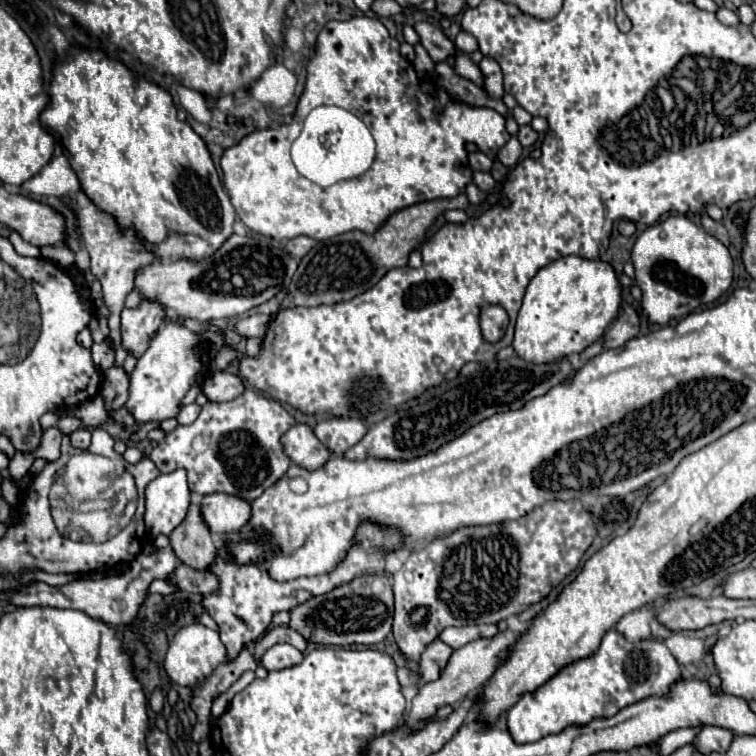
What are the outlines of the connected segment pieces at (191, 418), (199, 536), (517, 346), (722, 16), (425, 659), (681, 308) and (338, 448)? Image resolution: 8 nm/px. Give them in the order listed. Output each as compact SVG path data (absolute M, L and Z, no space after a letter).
M199 404L183 406L183 408L181 408L181 412L177 414L177 424L179 424L179 426L187 426L187 424L195 422L195 418L199 416L199 410L201 410L201 406L199 406Z
M197 504L189 506L185 520L169 534L169 542L175 554L195 570L207 570L215 560L211 532L203 522Z
M563 256L531 278L515 322L513 350L525 362L555 362L583 352L603 336L621 304L621 286L607 262Z
M721 6L721 8L717 10L717 18L719 18L719 22L725 24L725 26L737 26L737 24L739 24L739 16L737 16L735 12L727 10L725 6Z
M435 640L425 648L425 652L419 658L419 672L425 682L439 678L439 672L445 668L451 652L453 652L453 648L449 648L441 640Z
M669 216L649 226L633 244L631 262L635 266L635 284L641 290L641 312L651 324L665 326L671 318L715 302L733 280L733 260L729 250L709 236L687 216Z
M345 416L345 418L331 418L315 428L315 436L331 450L335 456L343 456L351 446L355 446L367 432L365 422L361 416Z

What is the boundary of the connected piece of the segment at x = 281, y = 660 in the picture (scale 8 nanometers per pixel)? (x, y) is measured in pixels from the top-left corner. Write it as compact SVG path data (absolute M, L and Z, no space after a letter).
M275 644L265 652L261 664L267 670L283 670L299 664L301 660L303 660L303 652L299 652L291 644Z

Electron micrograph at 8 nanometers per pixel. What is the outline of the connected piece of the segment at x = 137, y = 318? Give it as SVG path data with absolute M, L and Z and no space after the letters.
M141 300L141 306L135 310L125 308L121 312L121 346L135 358L139 358L157 328L163 324L165 310L151 300Z

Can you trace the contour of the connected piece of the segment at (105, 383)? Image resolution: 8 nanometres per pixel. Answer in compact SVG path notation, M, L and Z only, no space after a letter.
M109 368L101 372L101 398L107 406L107 412L119 410L127 402L129 394L129 376L123 372L123 368Z

